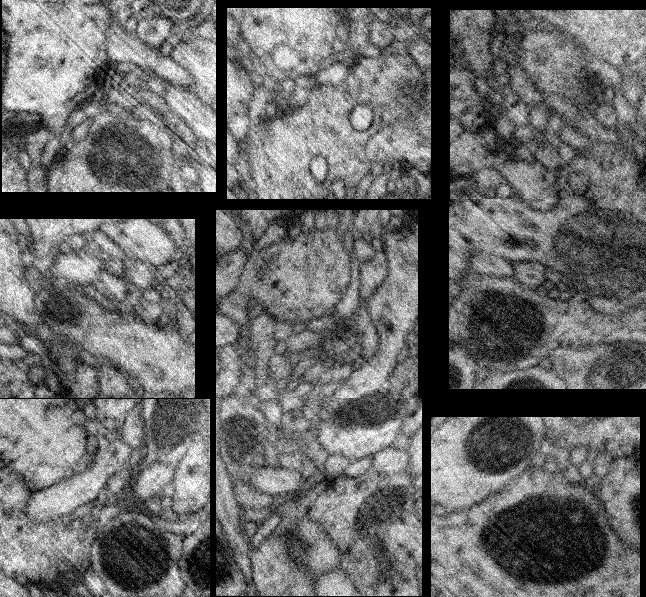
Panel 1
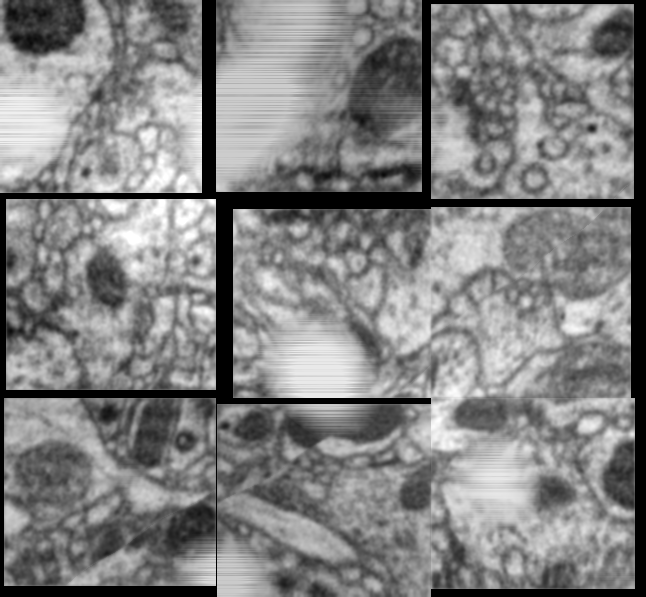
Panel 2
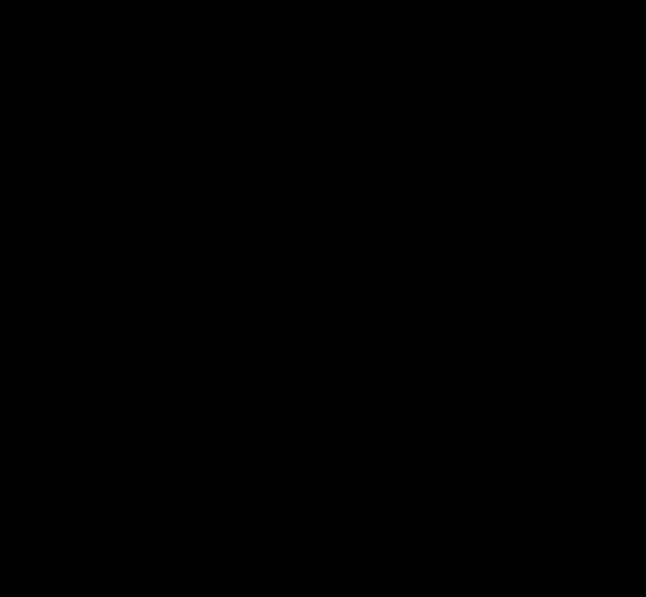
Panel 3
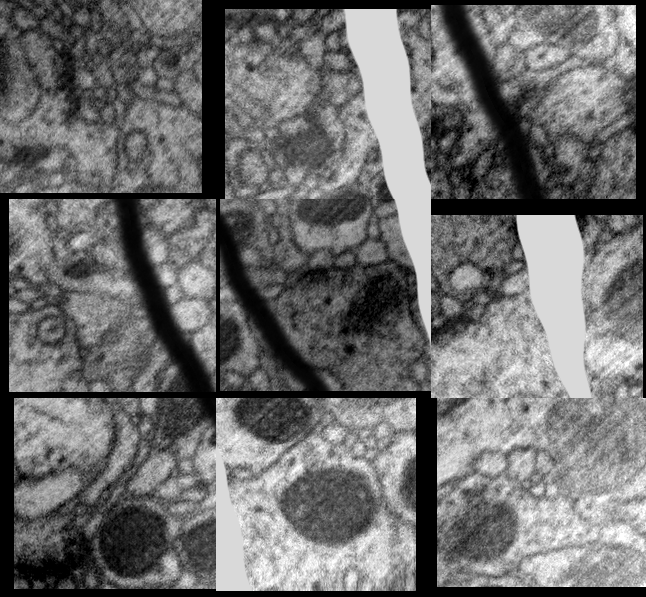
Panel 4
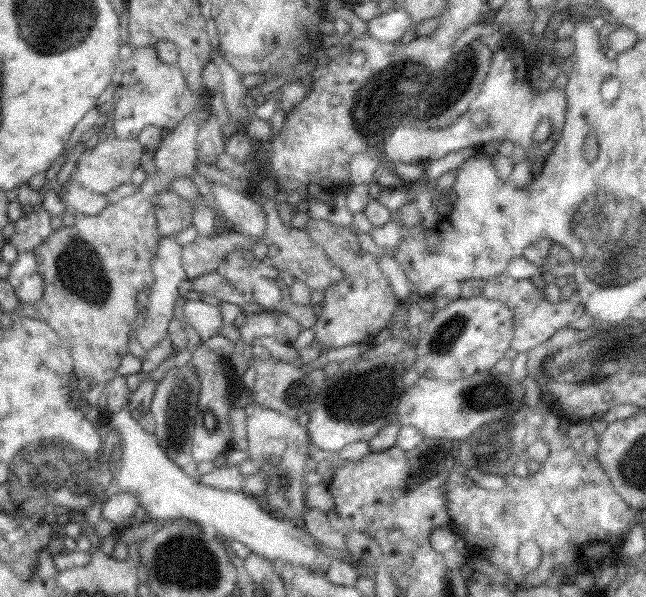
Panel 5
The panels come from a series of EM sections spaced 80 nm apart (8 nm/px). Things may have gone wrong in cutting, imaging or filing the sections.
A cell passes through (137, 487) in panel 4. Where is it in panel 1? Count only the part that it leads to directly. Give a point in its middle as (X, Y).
(152, 480)

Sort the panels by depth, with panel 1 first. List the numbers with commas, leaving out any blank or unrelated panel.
1, 4, 2, 5

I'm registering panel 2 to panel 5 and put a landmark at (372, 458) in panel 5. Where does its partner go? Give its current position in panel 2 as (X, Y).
(373, 470)

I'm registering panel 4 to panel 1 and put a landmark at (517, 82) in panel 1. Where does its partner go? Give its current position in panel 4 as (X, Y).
(86, 48)

